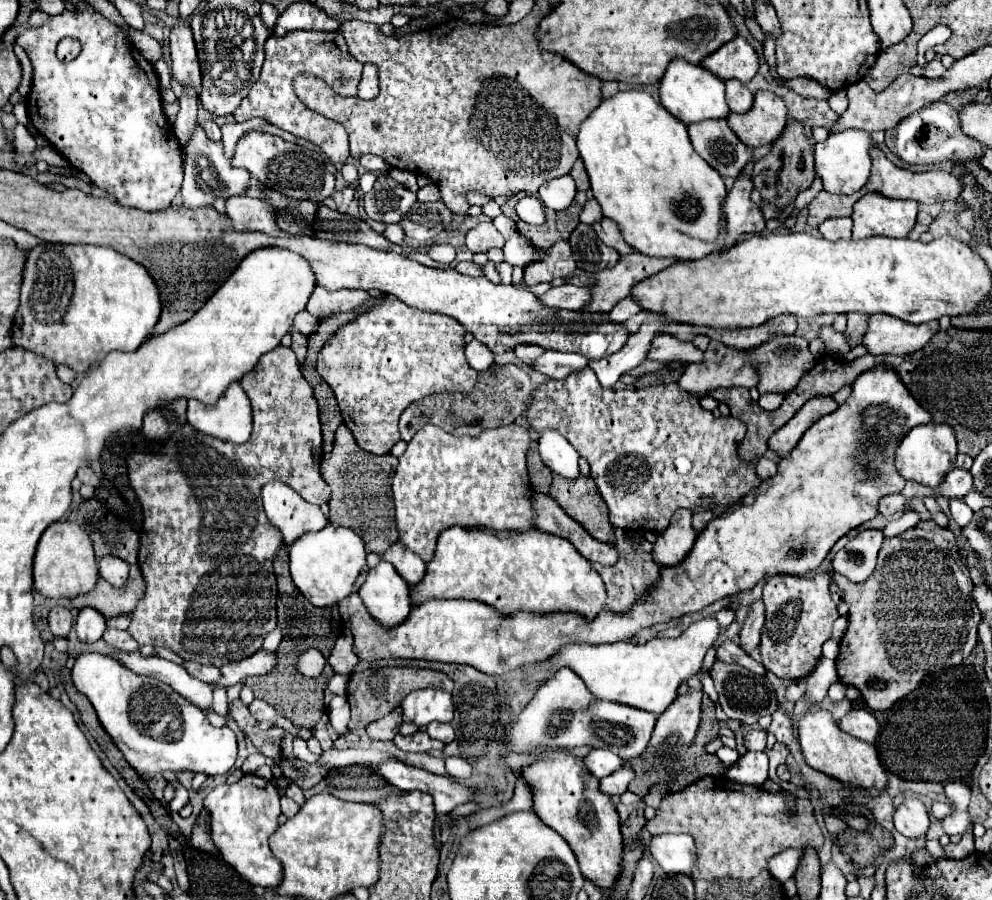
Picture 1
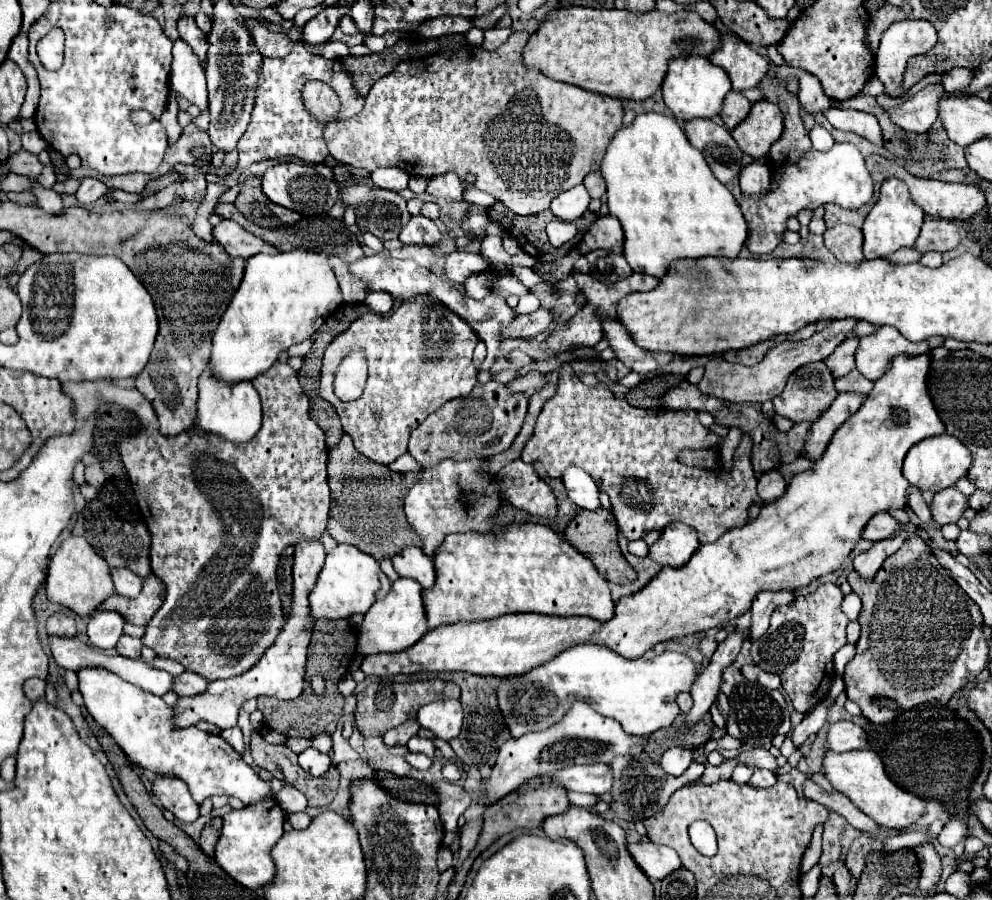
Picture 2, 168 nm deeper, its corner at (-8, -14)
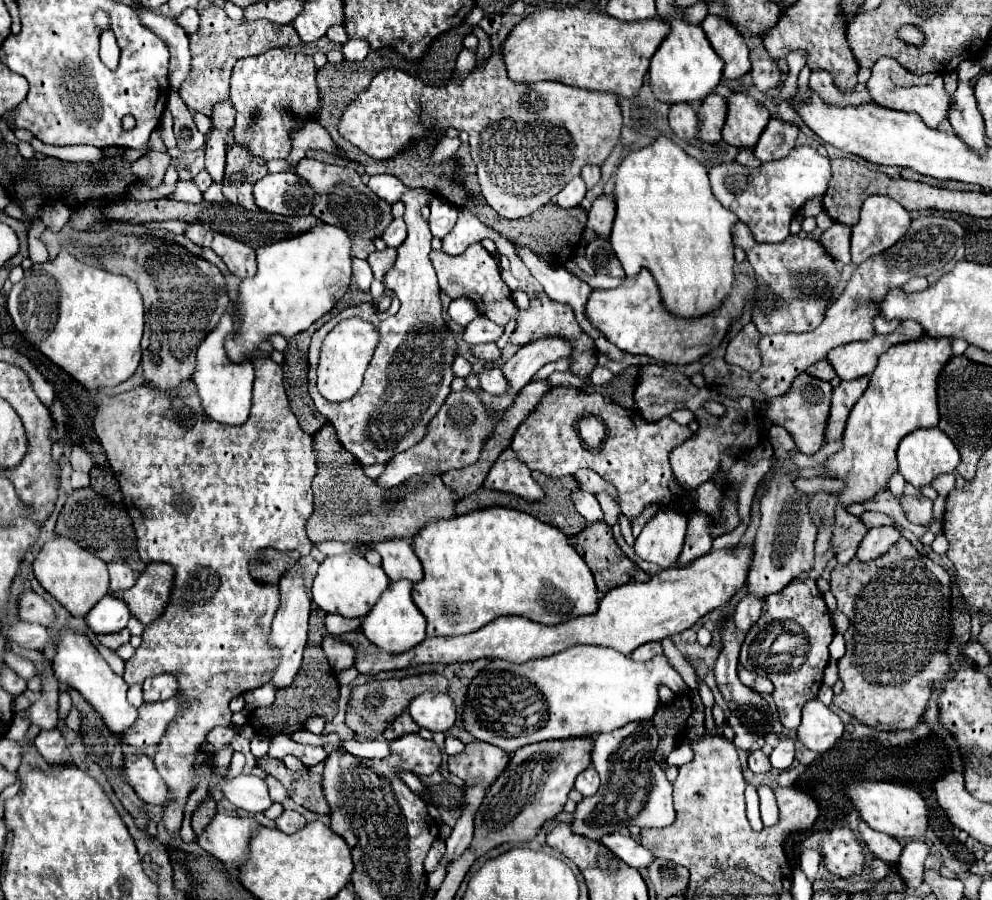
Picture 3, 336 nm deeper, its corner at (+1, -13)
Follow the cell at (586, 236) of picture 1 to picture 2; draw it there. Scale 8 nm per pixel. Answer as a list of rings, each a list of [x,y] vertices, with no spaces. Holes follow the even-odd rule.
[[[596,249],[584,255],[590,265],[590,275],[604,283],[616,283],[632,275],[632,267],[622,255],[614,255],[604,249]]]

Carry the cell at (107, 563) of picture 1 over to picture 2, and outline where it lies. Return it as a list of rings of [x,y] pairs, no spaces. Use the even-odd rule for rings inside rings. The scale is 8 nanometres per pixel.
[[[112,569],[112,581],[116,593],[122,597],[136,597],[142,589],[142,579],[134,575],[130,569]]]

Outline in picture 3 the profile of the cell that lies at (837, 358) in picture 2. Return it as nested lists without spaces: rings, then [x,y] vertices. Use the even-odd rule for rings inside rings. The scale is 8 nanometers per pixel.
[[[819,360],[815,366],[809,366],[805,370],[805,374],[813,376],[813,378],[819,378],[819,380],[827,380],[827,382],[835,378],[835,370],[829,366],[827,360]]]

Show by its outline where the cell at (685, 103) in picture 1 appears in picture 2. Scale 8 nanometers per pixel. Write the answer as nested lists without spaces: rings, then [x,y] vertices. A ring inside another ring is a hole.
[[[686,57],[686,59],[670,61],[668,75],[662,83],[664,103],[674,113],[674,117],[680,121],[718,117],[722,113],[724,99],[730,89],[732,87],[730,87],[730,79],[726,71],[712,65],[708,59],[702,59],[702,57]]]

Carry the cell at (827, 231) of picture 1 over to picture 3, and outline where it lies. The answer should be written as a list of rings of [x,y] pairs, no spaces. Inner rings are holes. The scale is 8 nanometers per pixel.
[[[835,222],[831,228],[827,228],[821,234],[821,244],[831,254],[833,260],[849,264],[851,262],[851,256],[849,256],[849,238],[851,238],[851,228],[845,226],[845,224]]]

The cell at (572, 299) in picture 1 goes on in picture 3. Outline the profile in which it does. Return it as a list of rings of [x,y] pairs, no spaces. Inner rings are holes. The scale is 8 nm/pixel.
[[[481,314],[473,318],[463,328],[463,340],[467,344],[481,344],[481,342],[497,342],[497,338],[503,334],[503,328],[491,322],[489,318],[483,318]]]

